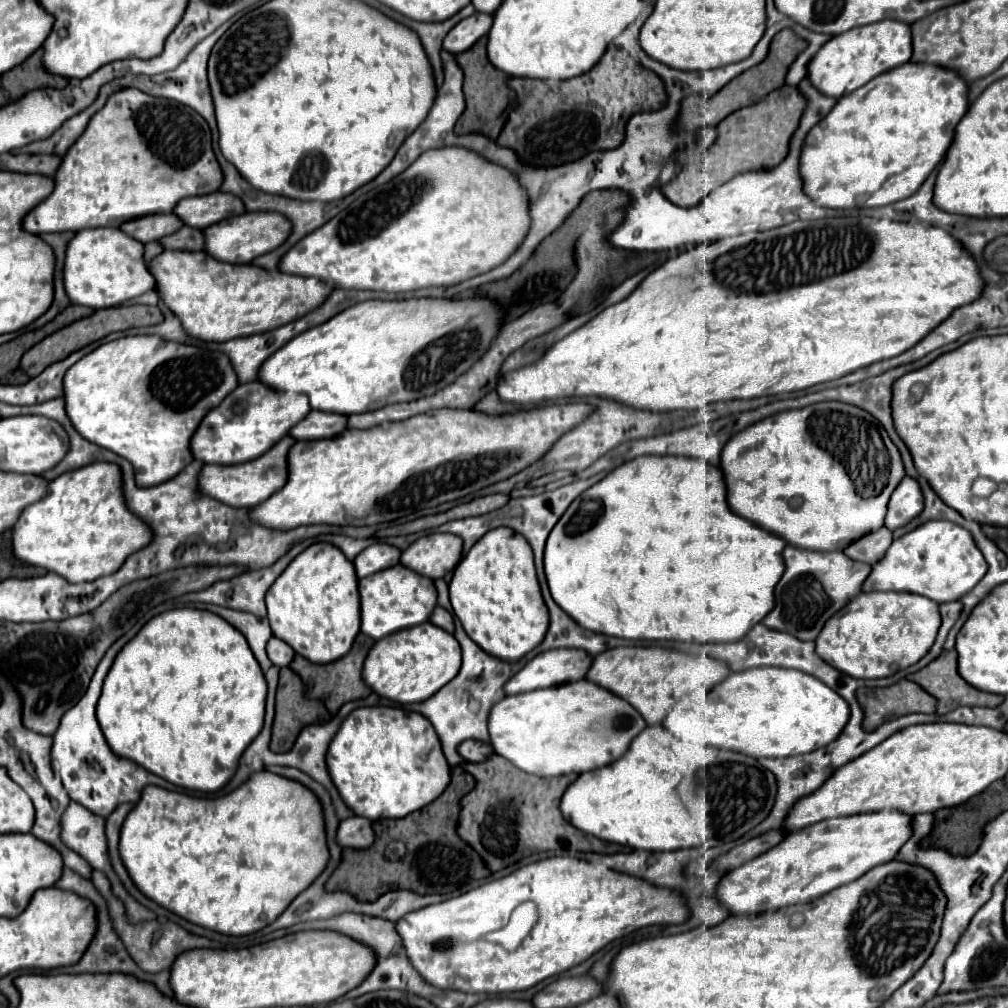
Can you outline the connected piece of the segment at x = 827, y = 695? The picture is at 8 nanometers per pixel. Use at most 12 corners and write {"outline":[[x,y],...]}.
{"outline":[[797,669],[731,673],[679,739],[753,759],[811,753],[847,725],[847,701]]}

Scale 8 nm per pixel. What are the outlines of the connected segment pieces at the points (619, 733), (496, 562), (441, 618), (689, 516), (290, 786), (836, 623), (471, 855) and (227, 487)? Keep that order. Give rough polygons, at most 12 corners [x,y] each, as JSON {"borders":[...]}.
{"borders":[[[587,679],[491,709],[495,753],[539,777],[617,761],[645,727]],[[487,531],[449,597],[489,655],[535,649],[549,613],[529,543]],[[435,607],[431,619],[433,625],[455,633],[453,617],[443,609]],[[645,455],[581,493],[545,575],[581,627],[727,643],[781,537],[719,467]],[[253,773],[145,787],[119,851],[149,899],[225,935],[329,863],[321,801]],[[883,591],[851,599],[817,655],[855,679],[917,663],[939,605]],[[473,775],[375,843],[347,849],[327,889],[375,901],[393,889],[453,893],[491,871],[457,835]],[[287,435],[237,467],[205,465],[199,491],[255,507],[287,483]]]}

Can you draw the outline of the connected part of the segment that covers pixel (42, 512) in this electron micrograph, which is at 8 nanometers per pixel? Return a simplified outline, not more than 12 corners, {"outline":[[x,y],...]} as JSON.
{"outline":[[97,461],[23,509],[13,553],[71,583],[149,543],[121,467]]}

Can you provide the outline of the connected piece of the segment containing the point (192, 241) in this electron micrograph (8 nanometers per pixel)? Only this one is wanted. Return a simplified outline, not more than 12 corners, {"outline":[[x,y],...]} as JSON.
{"outline":[[183,225],[161,239],[165,249],[201,251],[203,231]]}

